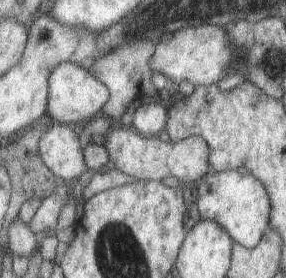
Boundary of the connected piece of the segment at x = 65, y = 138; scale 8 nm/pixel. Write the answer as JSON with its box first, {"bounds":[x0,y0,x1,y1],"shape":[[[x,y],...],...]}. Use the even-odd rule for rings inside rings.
{"bounds":[42,123,90,185],"shape":[[[52,123],[42,139],[42,159],[66,185],[76,183],[86,171],[90,171],[82,135],[74,131],[74,125]]]}

